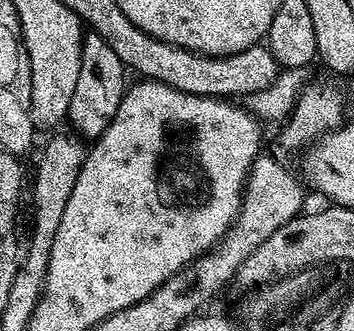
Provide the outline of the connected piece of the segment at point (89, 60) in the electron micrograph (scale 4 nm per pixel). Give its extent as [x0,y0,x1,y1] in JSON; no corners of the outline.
[67,32,126,140]

